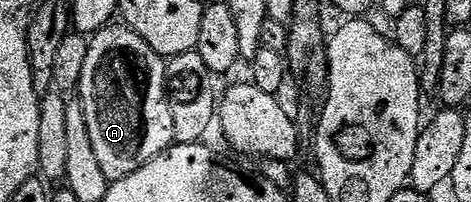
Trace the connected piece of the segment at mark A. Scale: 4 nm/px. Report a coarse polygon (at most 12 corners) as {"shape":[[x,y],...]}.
{"shape":[[131,28],[89,41],[77,95],[107,181],[175,143],[167,61]]}

